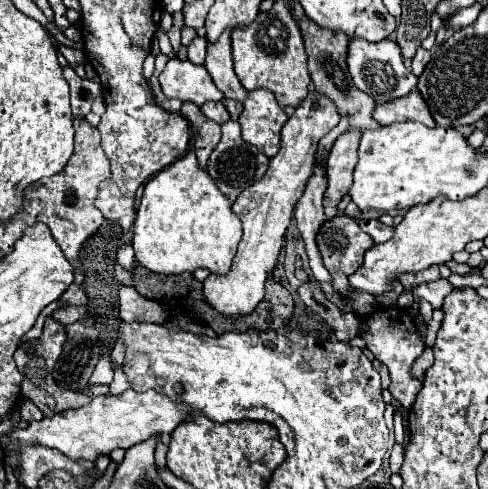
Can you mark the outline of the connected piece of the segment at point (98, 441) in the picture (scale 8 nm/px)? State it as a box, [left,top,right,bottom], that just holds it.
[10,389,192,461]

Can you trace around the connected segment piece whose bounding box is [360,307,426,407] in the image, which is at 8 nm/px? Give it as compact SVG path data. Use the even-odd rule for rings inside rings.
M394 307L394 309L386 309L386 311L376 311L372 313L370 317L366 317L366 331L360 333L360 337L366 341L366 347L372 351L372 355L384 363L390 371L390 393L394 395L394 399L398 399L398 403L402 407L410 407L422 387L422 383L414 377L410 377L410 365L414 363L416 357L422 355L422 351L426 349L416 325L414 325L414 319L410 317L410 313L400 307ZM390 313L390 315L388 315Z

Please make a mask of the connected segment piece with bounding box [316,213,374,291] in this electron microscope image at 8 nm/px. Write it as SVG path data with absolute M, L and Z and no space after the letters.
M340 213L340 215L336 215L334 219L328 219L328 221L320 227L320 231L316 233L316 245L318 245L318 249L320 249L324 267L330 271L330 275L332 275L332 279L334 279L334 281L332 281L332 287L334 287L336 291L348 291L348 289L350 289L350 285L348 285L348 275L354 273L354 271L362 265L364 253L366 253L368 247L374 245L374 239L372 239L366 231L362 231L362 227L358 225L356 219Z

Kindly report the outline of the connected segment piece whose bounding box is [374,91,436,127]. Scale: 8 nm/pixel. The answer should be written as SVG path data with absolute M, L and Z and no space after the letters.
M414 91L408 97L400 97L396 101L388 101L384 105L378 105L374 111L374 119L380 125L398 123L398 121L420 121L428 127L434 127L436 121L432 119L428 105L424 103L424 97Z

